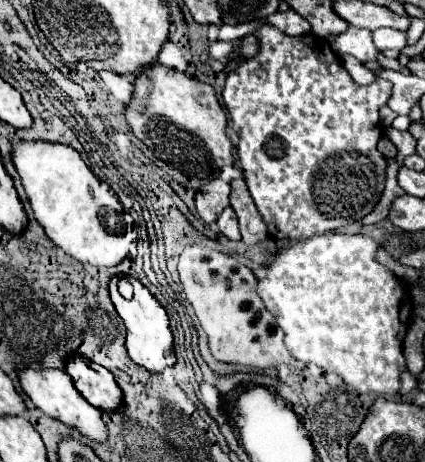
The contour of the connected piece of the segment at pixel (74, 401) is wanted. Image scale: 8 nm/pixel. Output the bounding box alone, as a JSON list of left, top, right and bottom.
[19,368,109,444]

